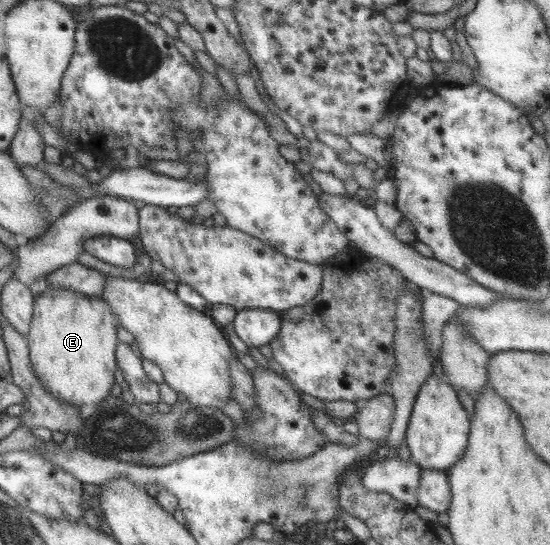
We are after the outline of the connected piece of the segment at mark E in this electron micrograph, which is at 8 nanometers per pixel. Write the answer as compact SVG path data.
M47 287L34 299L29 332L25 336L28 357L33 374L39 384L51 395L67 404L77 406L96 406L110 393L115 374L116 362L114 348L119 340L115 337L117 317L111 314L108 304L98 296L79 294L63 288Z

